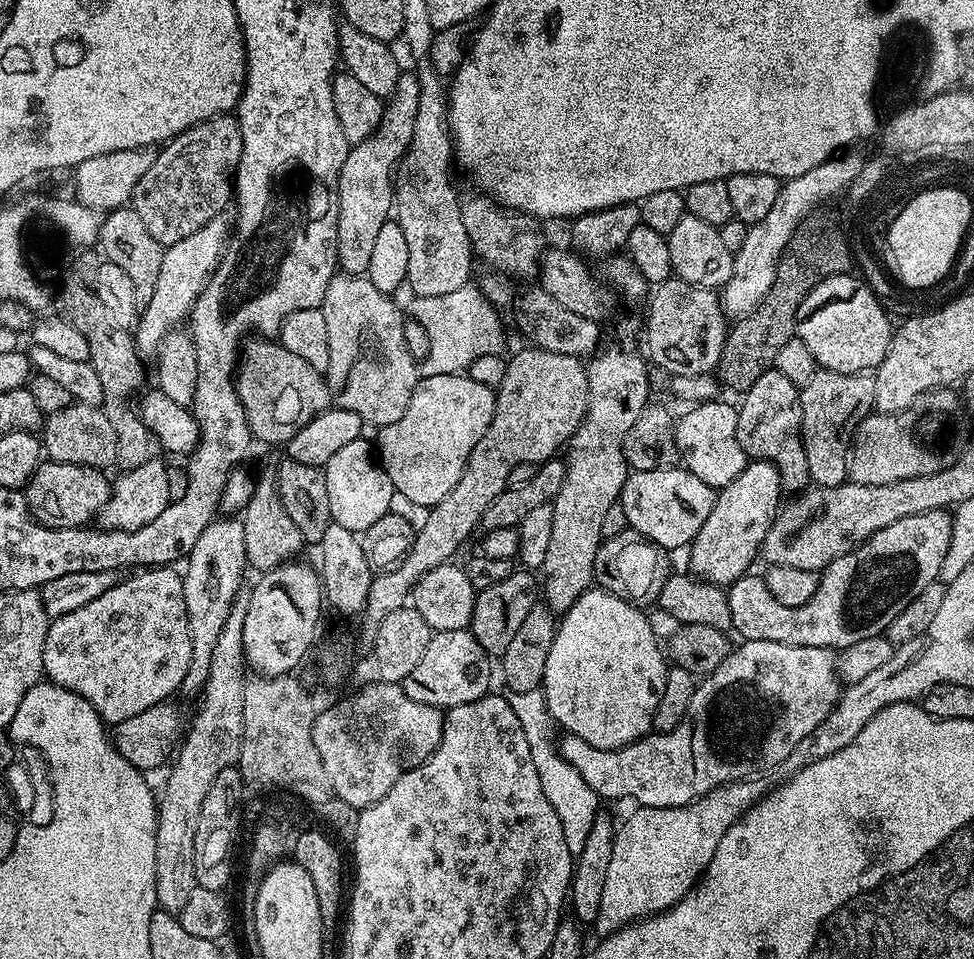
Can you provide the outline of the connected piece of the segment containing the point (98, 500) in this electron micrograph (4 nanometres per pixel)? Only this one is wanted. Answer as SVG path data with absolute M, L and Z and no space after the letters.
M48 460L42 462L28 479L27 488L23 489L24 498L28 502L28 513L33 520L44 524L47 528L78 528L89 523L91 518L99 517L102 506L112 493L109 477L101 469L63 464Z

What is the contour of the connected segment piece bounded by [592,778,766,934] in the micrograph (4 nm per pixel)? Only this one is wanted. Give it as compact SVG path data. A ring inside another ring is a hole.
M760 778L735 780L677 808L640 806L634 809L636 811L615 831L612 857L604 881L600 910L592 925L593 931L596 930L599 934L616 932L627 924L673 908L708 869L710 858L714 858L714 850L718 850L718 842L722 842L722 834L726 834L726 830L730 830L730 826L749 812L764 795L766 785L762 781Z

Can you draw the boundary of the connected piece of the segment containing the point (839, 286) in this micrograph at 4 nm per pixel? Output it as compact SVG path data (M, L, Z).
M859 275L827 276L806 294L796 315L795 339L806 342L817 365L829 372L854 374L875 370L886 358L894 324L884 313L881 297Z

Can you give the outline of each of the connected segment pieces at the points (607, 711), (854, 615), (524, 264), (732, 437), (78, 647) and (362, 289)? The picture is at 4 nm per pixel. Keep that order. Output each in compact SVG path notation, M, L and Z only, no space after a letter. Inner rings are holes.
M593 586L576 599L556 625L542 685L548 713L559 727L560 724L564 727L565 733L590 742L590 746L621 748L641 740L653 731L652 715L668 681L669 669L664 668L664 660L666 664L665 653L654 630L650 630L647 615L637 605L627 604L622 598Z
M930 510L910 518L898 518L891 526L878 530L853 552L834 558L820 572L818 590L806 606L782 606L766 590L759 575L749 574L727 585L731 631L744 640L782 642L790 646L814 646L843 650L864 638L887 633L890 622L926 586L937 583L942 558L950 550L952 518L947 511Z
M460 196L460 213L462 226L466 226L466 234L472 243L473 253L488 263L491 269L503 272L513 281L537 279L540 261L546 251L544 236L536 229L537 217L528 216L525 212L517 212L511 208L501 208L490 196Z
M723 399L697 403L684 417L676 420L676 451L678 460L690 474L708 483L715 490L724 488L742 474L746 457L738 442L737 409L723 404Z
M153 566L133 571L131 574L125 575L128 576L125 580L123 577L117 584L110 586L110 590L103 592L99 598L94 598L94 602L86 602L86 606L82 606L78 610L70 610L70 614L57 616L48 625L46 642L42 646L44 676L51 683L86 698L86 702L90 702L90 706L94 706L94 710L100 715L100 719L104 721L105 725L111 726L118 722L126 722L126 718L134 718L134 714L142 714L142 710L150 710L150 706L165 703L169 698L172 698L176 691L178 693L181 691L186 678L186 670L192 661L192 635L188 629L184 578L179 571L175 572L176 570L172 566Z
M336 274L326 286L324 301L319 306L326 320L326 379L335 407L354 410L361 422L376 424L377 429L398 422L406 414L418 383L418 360L412 357L404 337L406 312L392 299L389 293L378 290L367 275Z

